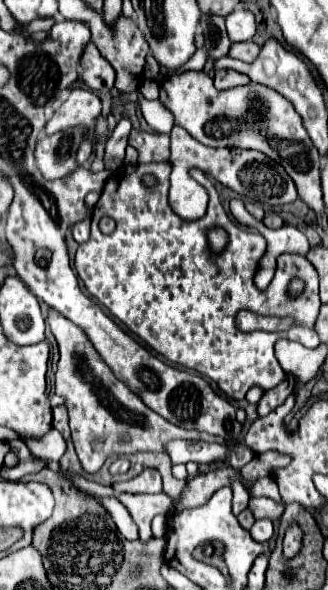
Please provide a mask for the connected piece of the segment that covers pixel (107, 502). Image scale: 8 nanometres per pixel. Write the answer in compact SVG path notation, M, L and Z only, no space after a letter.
M101 498L101 504L107 508L107 512L113 516L119 532L127 538L127 540L139 540L139 528L133 522L133 518L129 516L127 508L117 500L117 498Z

